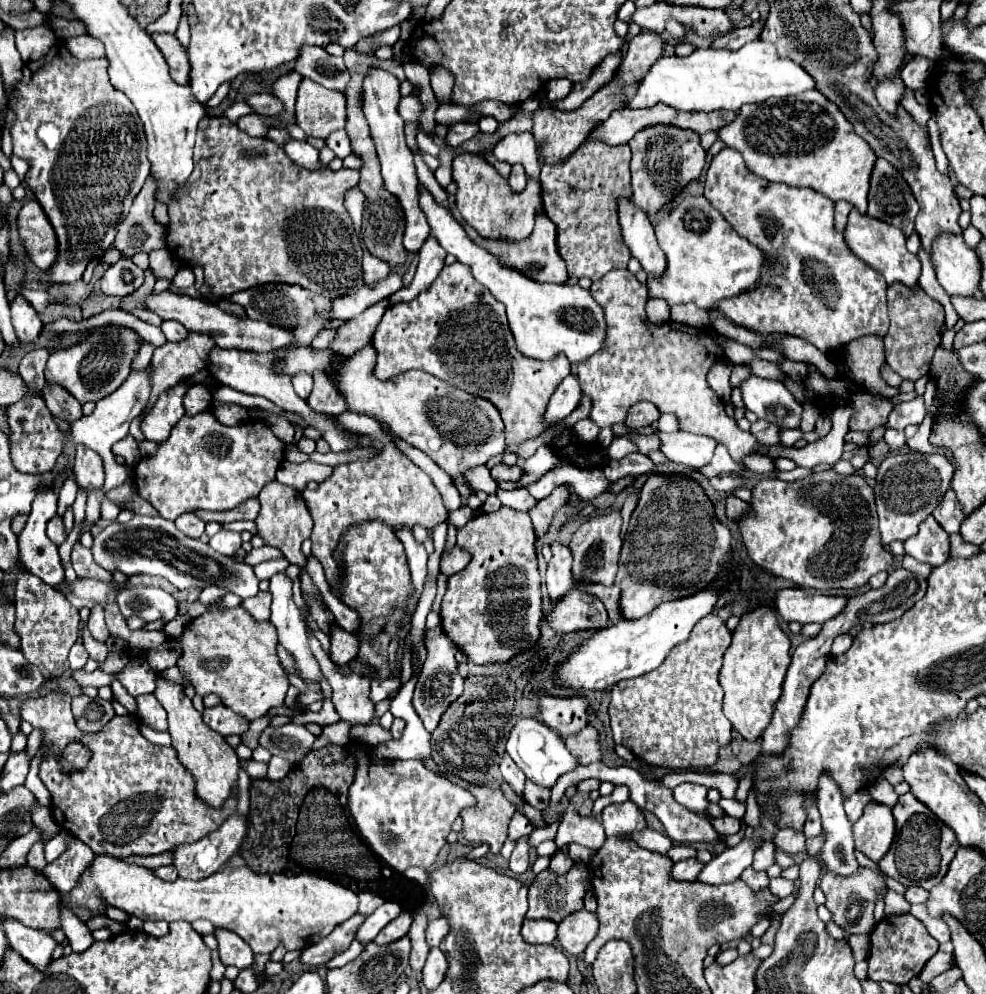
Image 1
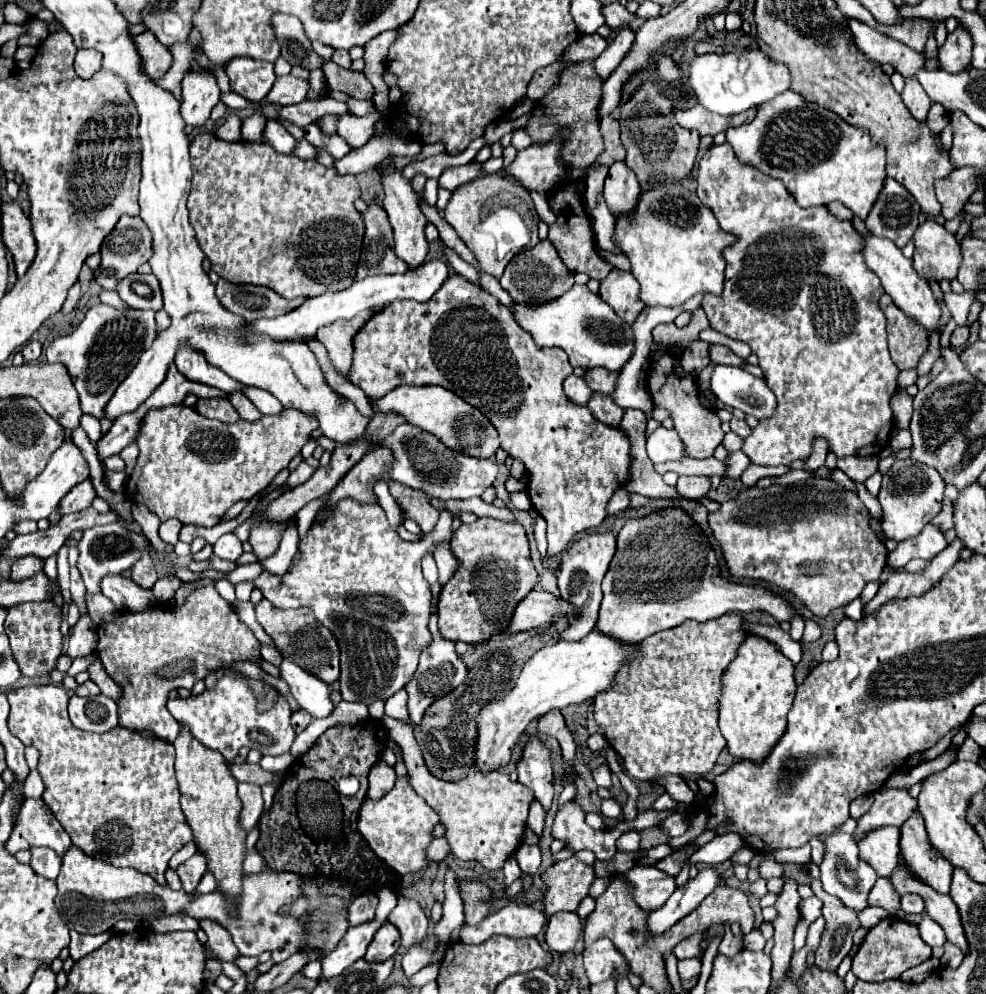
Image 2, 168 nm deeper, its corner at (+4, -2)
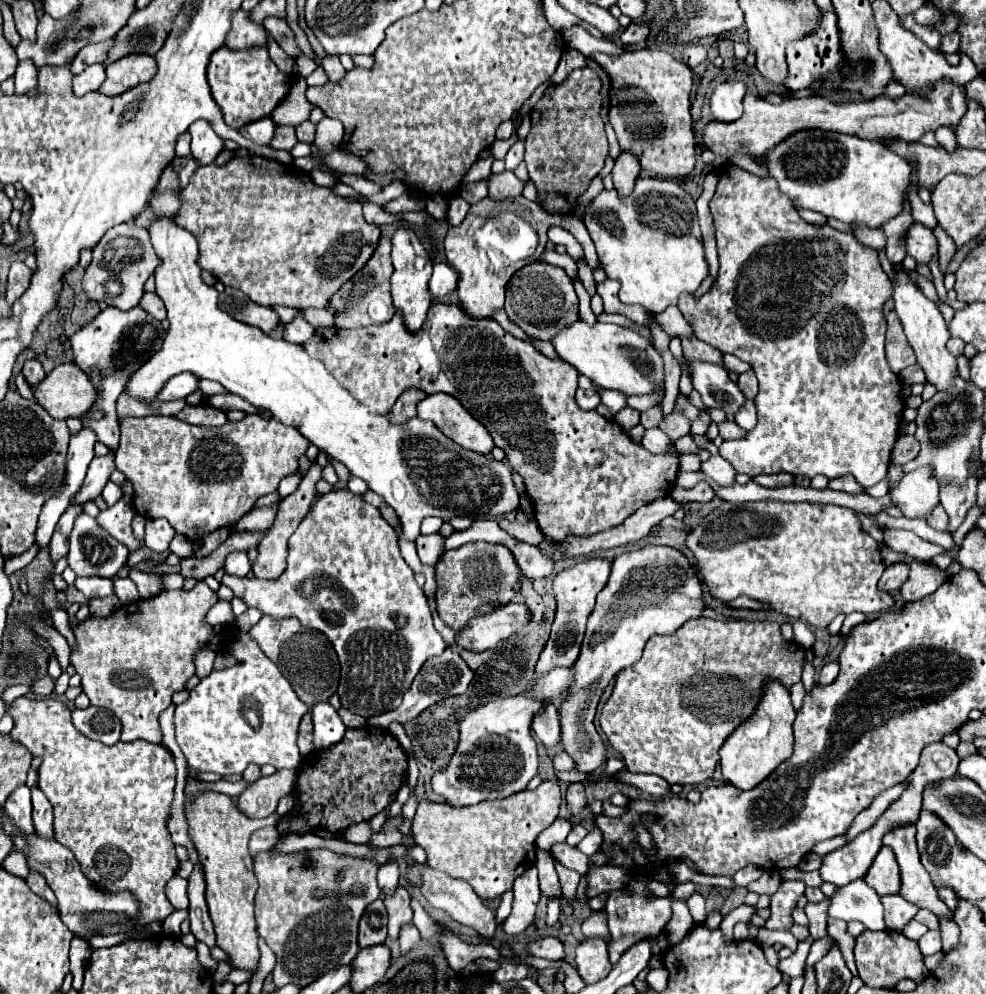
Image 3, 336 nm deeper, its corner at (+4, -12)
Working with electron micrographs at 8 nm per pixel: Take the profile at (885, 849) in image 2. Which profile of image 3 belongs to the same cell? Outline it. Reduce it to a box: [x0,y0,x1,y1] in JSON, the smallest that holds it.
[865,846,901,894]

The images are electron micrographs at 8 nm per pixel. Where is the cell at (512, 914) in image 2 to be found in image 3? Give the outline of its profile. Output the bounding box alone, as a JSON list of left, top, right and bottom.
[503,868,539,936]

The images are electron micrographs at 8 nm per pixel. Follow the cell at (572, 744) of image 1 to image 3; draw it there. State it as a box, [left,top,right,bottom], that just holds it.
[531,702,561,746]

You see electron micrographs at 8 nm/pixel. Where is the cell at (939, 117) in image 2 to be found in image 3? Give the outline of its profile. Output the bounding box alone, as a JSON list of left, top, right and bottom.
[935,128,957,152]

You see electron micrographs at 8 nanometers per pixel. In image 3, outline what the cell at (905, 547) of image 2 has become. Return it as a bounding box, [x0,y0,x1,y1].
[879,564,909,592]

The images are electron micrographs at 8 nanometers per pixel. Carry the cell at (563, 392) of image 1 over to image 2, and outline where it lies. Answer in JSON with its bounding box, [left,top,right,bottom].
[563,374,591,406]

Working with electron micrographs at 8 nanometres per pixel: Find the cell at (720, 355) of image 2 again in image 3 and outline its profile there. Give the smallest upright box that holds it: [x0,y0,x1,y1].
[679,336,723,364]

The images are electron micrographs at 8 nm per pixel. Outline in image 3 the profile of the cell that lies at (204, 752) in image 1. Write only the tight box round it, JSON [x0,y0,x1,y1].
[185,792,279,972]

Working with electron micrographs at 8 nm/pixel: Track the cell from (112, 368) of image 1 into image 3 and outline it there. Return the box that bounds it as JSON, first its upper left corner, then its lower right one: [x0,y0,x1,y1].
[69,306,167,452]

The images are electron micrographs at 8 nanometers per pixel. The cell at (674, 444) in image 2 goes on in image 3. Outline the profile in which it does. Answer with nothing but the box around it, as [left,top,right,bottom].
[641,428,671,454]

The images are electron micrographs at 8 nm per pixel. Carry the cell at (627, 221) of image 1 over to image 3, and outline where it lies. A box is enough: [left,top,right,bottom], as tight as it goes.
[613,150,641,196]

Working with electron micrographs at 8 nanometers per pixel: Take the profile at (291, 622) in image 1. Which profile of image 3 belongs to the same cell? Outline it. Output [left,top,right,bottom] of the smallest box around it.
[309,702,347,750]

